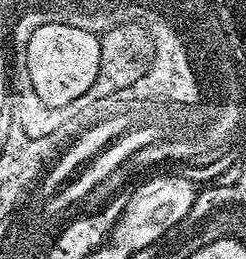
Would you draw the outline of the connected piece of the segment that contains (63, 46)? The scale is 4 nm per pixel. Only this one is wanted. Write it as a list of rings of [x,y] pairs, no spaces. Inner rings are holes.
[[[49,23],[29,35],[27,65],[32,89],[48,107],[70,107],[85,95],[97,79],[101,63],[98,36],[64,23]]]

